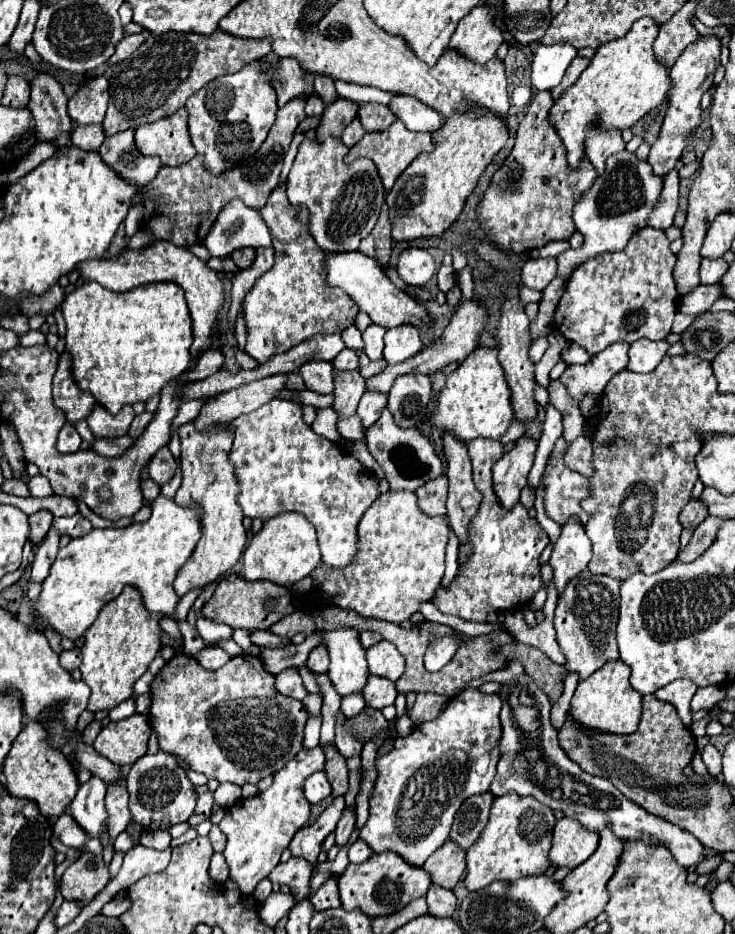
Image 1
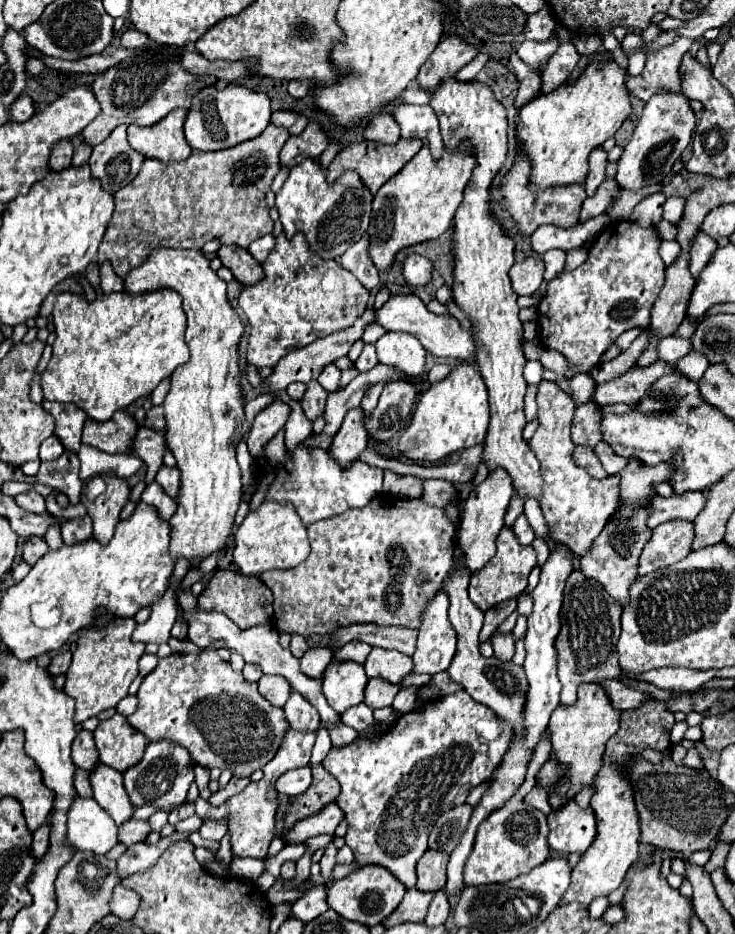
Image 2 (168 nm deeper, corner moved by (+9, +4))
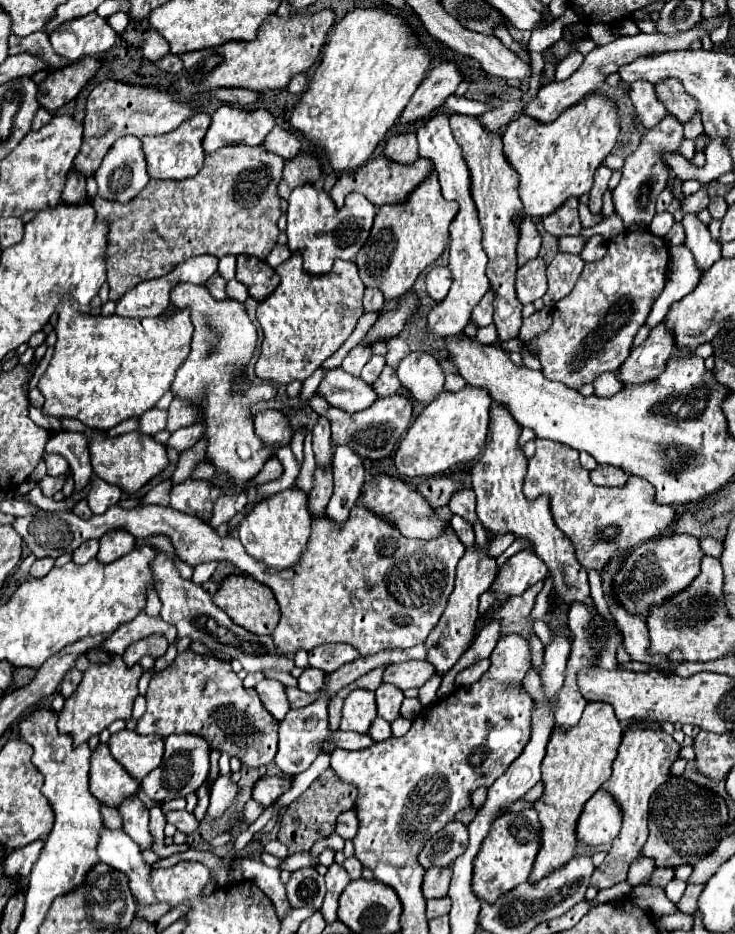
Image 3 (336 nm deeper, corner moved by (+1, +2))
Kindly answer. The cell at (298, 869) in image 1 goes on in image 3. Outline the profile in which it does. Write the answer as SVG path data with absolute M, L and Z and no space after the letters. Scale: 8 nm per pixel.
M313 867L293 871L291 879L287 881L285 887L287 887L287 897L291 901L291 907L319 909L323 903L325 881Z

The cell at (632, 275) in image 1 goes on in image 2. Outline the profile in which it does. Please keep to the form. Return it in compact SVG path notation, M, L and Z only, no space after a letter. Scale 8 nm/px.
M615 221L607 229L603 229L599 237L593 241L593 245L589 247L587 261L579 265L575 271L563 273L549 283L547 293L543 295L537 307L541 343L545 347L551 347L563 353L575 367L575 373L587 373L597 365L601 355L621 333L635 327L647 329L651 307L663 287L663 275L665 275L665 263L657 253L659 245L661 245L661 239L655 227L643 229L633 221Z

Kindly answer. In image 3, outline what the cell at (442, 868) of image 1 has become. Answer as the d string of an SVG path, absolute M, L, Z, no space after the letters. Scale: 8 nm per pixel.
M431 867L425 871L423 877L423 895L425 899L439 899L447 895L451 883L451 871L449 869L439 869L439 867Z

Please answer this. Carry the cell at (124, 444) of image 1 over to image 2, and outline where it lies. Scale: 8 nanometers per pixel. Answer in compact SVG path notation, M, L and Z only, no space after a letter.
M139 427L137 435L133 439L133 445L131 445L131 453L135 457L143 459L149 467L149 473L153 469L155 475L157 475L159 465L163 463L165 449L167 449L165 435L161 431L153 431L153 429L147 429L147 427Z

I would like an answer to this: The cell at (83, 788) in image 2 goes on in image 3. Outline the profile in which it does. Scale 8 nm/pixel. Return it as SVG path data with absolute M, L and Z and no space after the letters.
M101 807L101 813L103 813L103 819L105 819L105 827L107 829L121 829L121 815L117 809L111 809L111 807Z

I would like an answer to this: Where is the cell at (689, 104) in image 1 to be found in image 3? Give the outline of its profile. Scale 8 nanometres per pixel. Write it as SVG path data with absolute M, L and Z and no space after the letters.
M667 115L657 127L645 133L637 151L625 159L623 177L619 185L611 191L611 195L613 195L615 215L621 217L627 231L641 231L641 229L647 229L647 225L651 223L655 215L657 195L667 187L667 181L669 181L669 169L663 163L661 155L665 151L677 153L677 147L681 145L681 141L683 141L683 125L673 115Z

